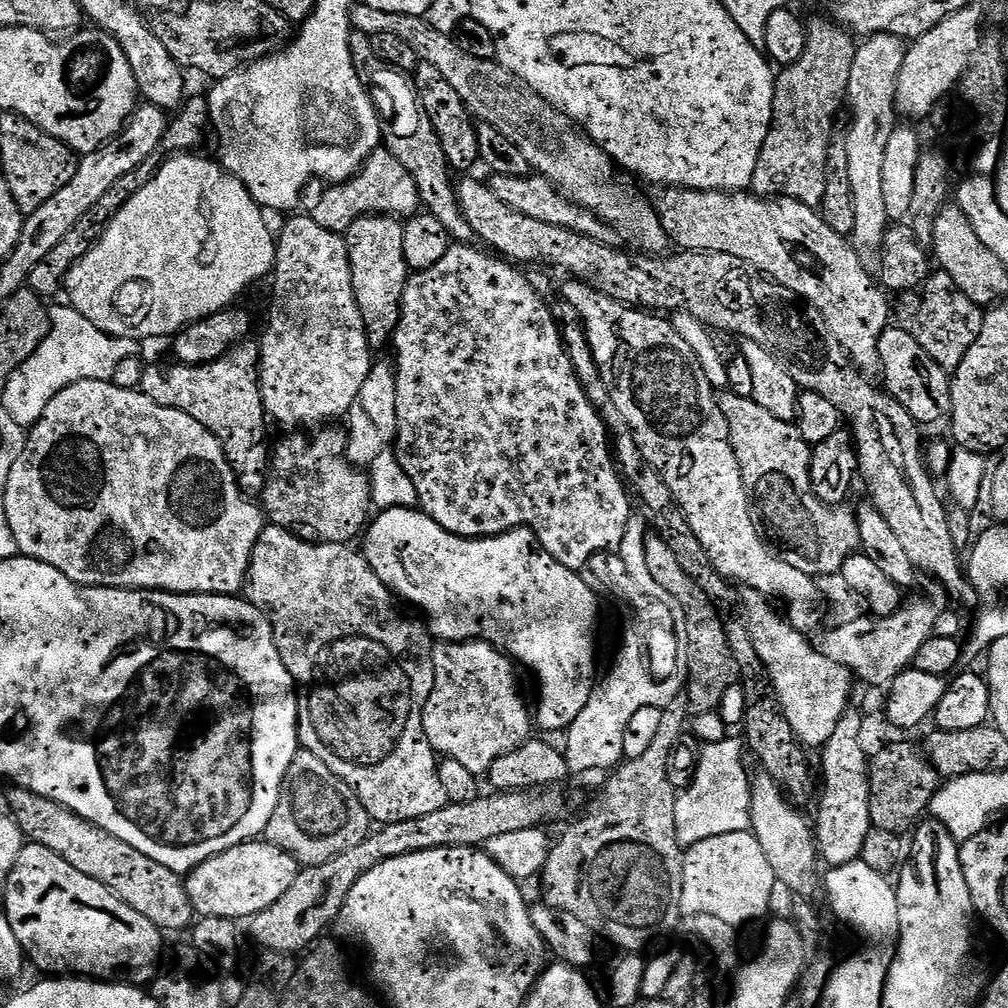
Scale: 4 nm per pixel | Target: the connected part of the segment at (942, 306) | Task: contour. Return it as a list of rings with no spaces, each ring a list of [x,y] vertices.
[[[939,270],[933,271],[924,281],[920,294],[914,327],[916,341],[922,350],[926,350],[926,354],[930,354],[930,358],[934,358],[934,362],[938,362],[938,366],[942,366],[942,370],[950,374],[956,372],[958,366],[962,366],[962,358],[966,358],[966,350],[970,350],[978,334],[982,334],[985,309],[970,302],[970,298],[958,290],[958,282],[954,282],[950,274]]]

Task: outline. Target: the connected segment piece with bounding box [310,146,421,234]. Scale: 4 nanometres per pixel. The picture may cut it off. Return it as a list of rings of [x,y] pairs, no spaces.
[[[377,147],[372,152],[360,171],[343,184],[325,187],[325,192],[316,200],[316,205],[310,209],[310,215],[318,226],[326,226],[331,232],[347,233],[355,220],[363,216],[383,214],[400,218],[411,218],[417,215],[421,207],[420,195],[416,189],[414,178],[406,170],[396,153],[388,151],[387,147]]]

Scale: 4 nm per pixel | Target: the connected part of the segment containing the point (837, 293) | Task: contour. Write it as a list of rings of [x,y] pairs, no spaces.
[[[665,187],[660,197],[655,197],[654,207],[658,218],[662,222],[662,226],[668,234],[668,239],[673,245],[677,244],[677,249],[687,250],[689,252],[721,252],[722,254],[734,254],[734,258],[742,258],[747,264],[752,264],[758,271],[763,272],[765,276],[776,281],[777,284],[786,286],[794,294],[798,294],[802,299],[807,300],[809,304],[822,314],[822,318],[826,318],[826,326],[830,326],[830,330],[834,334],[834,338],[838,338],[838,342],[844,347],[844,352],[849,360],[864,376],[869,378],[877,377],[881,371],[881,359],[878,357],[878,339],[889,327],[890,306],[888,304],[889,297],[883,290],[883,287],[877,282],[875,275],[868,272],[869,268],[857,254],[851,243],[835,227],[827,224],[821,219],[821,213],[810,205],[804,204],[800,200],[796,200],[793,196],[782,196],[779,198],[769,198],[767,196],[757,196],[748,190],[735,190],[733,192],[699,192],[696,188],[673,188]]]

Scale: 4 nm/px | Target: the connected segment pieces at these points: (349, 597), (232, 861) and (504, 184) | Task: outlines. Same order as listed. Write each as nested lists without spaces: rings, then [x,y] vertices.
[[[265,527],[252,551],[252,561],[248,564],[246,599],[253,608],[263,612],[268,623],[271,624],[276,645],[280,648],[282,662],[292,675],[293,685],[298,689],[300,744],[303,751],[318,754],[318,758],[322,758],[322,762],[326,762],[326,766],[330,766],[330,770],[334,770],[334,774],[338,774],[338,778],[342,778],[346,786],[350,786],[350,790],[354,790],[354,794],[360,799],[373,821],[383,826],[434,814],[434,810],[442,810],[442,806],[448,803],[446,790],[442,790],[442,782],[438,778],[438,754],[430,746],[424,729],[424,707],[434,690],[436,673],[432,661],[434,640],[423,623],[420,625],[407,620],[396,609],[397,601],[393,593],[388,591],[387,586],[378,578],[378,574],[374,574],[374,570],[368,565],[363,555],[357,549],[355,552],[354,549],[355,547],[347,544],[312,544],[308,540],[301,540],[287,528]]]
[[[257,838],[206,858],[206,862],[187,873],[184,890],[197,917],[213,916],[244,922],[266,910],[266,906],[274,906],[274,902],[294,886],[294,878],[300,871],[301,865],[286,854],[286,850]]]
[[[529,174],[527,176],[497,176],[493,175],[490,186],[494,194],[506,206],[518,210],[518,214],[526,214],[526,218],[534,218],[538,222],[550,222],[550,226],[562,226],[568,230],[574,230],[583,236],[594,238],[599,244],[615,245],[618,240],[618,233],[610,224],[604,223],[596,213],[585,208],[582,204],[577,204],[575,200],[563,195],[559,188],[547,180],[545,176],[539,174]]]

